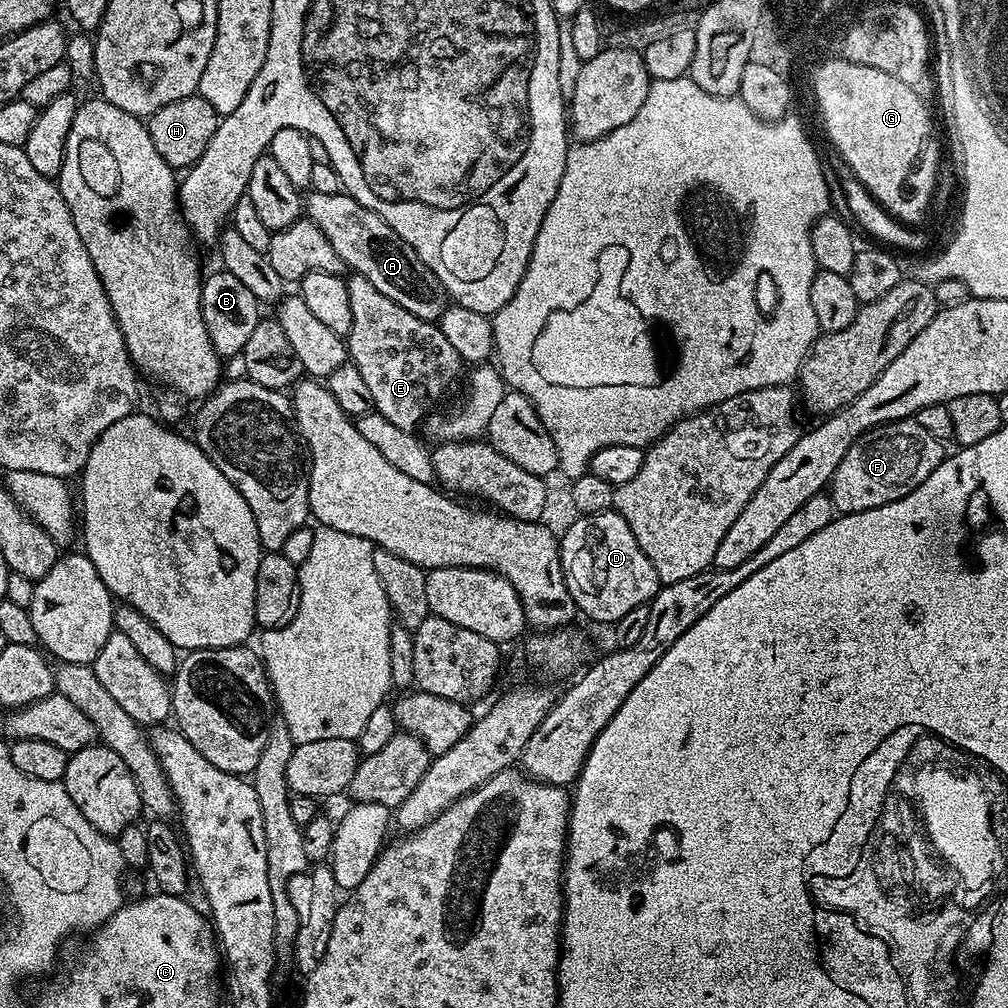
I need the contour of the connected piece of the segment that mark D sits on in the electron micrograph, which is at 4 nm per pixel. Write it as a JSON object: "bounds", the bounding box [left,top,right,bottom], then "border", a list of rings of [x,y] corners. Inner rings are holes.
{"bounds":[559,510,662,625],"border":[[[615,510],[599,512],[593,516],[583,514],[559,537],[560,561],[564,581],[570,590],[570,598],[581,613],[585,612],[600,624],[615,625],[622,614],[630,614],[634,606],[642,606],[653,600],[662,585],[650,558],[642,554],[638,538],[626,526]]]}

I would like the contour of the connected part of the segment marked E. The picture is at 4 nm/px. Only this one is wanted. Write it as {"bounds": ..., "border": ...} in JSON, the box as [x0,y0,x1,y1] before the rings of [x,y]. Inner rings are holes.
{"bounds":[346,274,462,432],"border":[[[352,274],[347,277],[347,282],[352,319],[346,337],[348,360],[358,366],[366,387],[370,389],[373,409],[380,412],[382,418],[394,422],[394,426],[412,432],[427,418],[428,411],[447,394],[448,387],[459,378],[462,361],[458,350],[450,346],[450,338],[442,334],[439,323],[418,318],[410,314],[410,310],[398,306],[398,302],[390,302],[390,298],[386,298],[386,294],[382,294],[382,290],[374,287],[366,277]]]}

